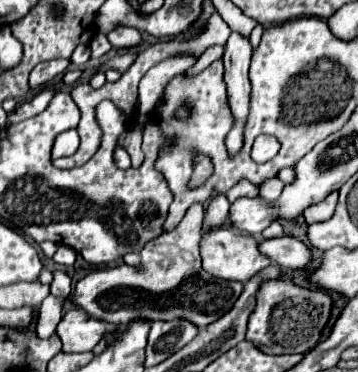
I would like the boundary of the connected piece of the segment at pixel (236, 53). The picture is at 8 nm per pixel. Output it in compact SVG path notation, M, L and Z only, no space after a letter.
M233 31L225 43L225 83L229 93L231 111L235 117L235 125L227 135L227 149L229 153L237 153L243 145L243 125L249 111L249 61L251 61L253 45L249 37Z

